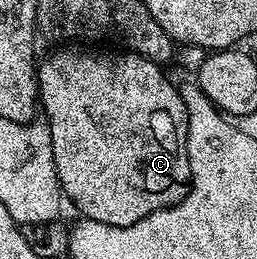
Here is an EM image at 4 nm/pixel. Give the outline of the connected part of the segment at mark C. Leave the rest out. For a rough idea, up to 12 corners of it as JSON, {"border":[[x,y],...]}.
{"border":[[132,54],[39,59],[56,179],[77,215],[129,226],[192,181],[188,109]]}

